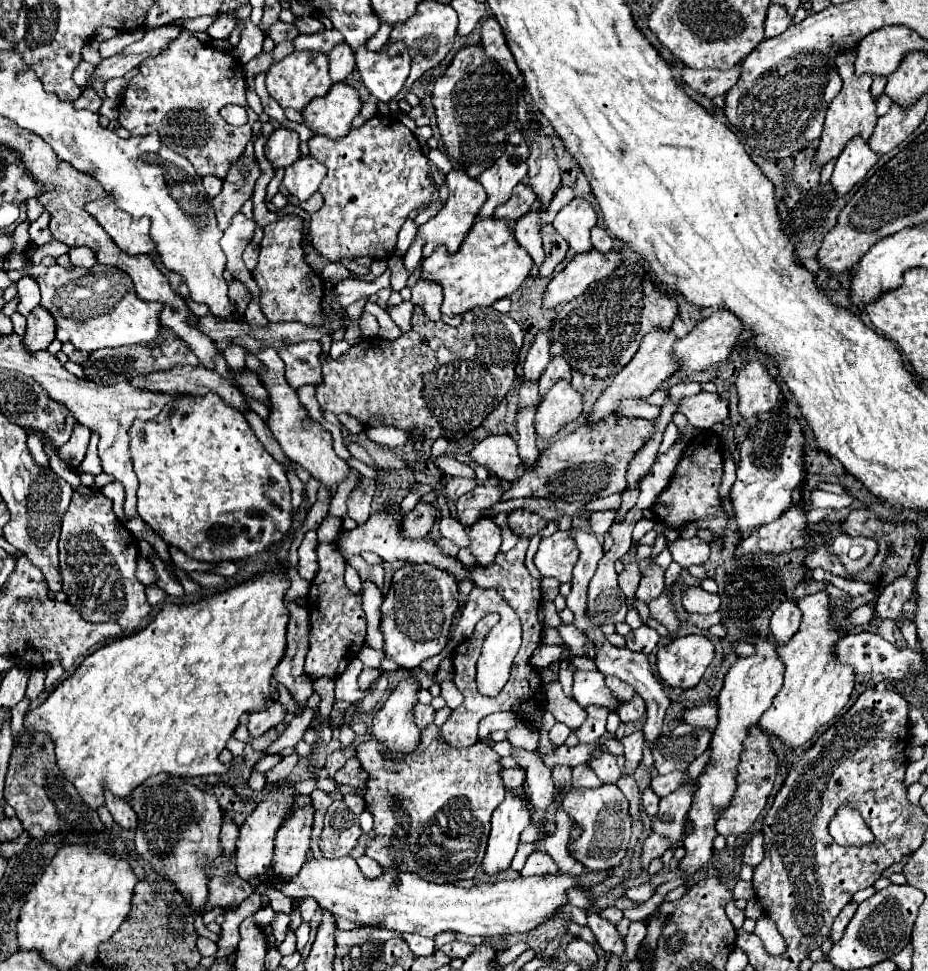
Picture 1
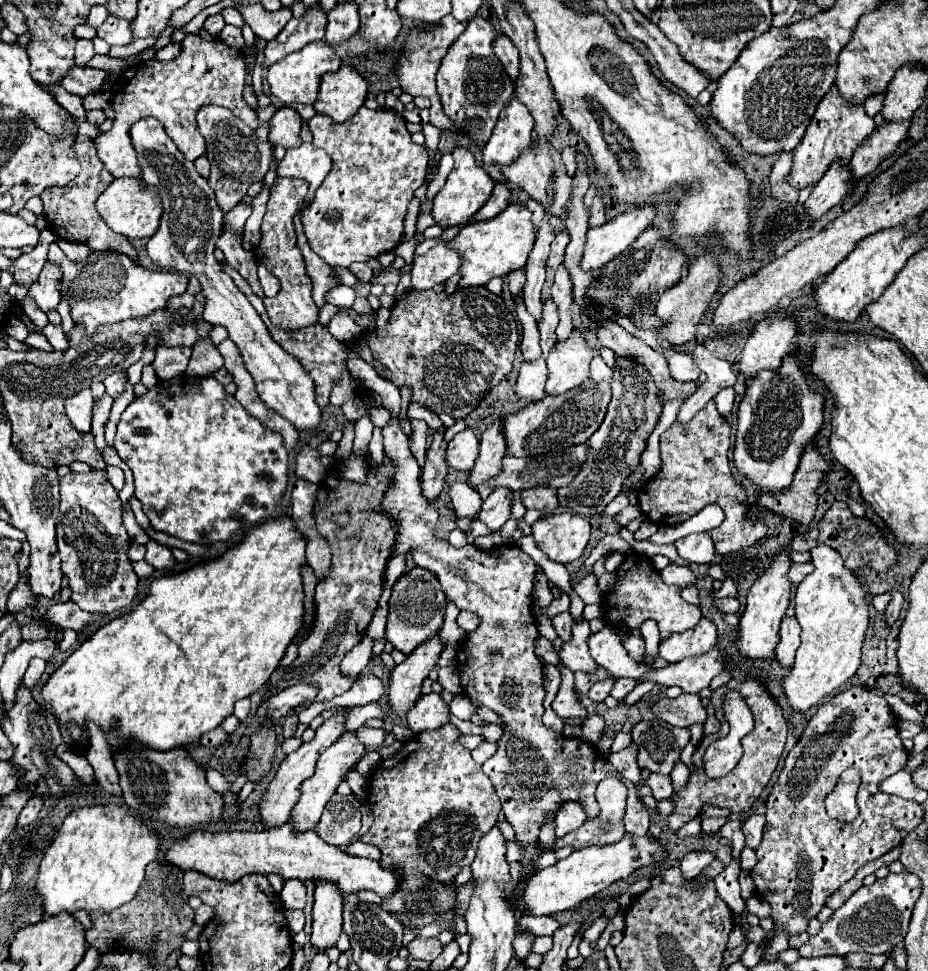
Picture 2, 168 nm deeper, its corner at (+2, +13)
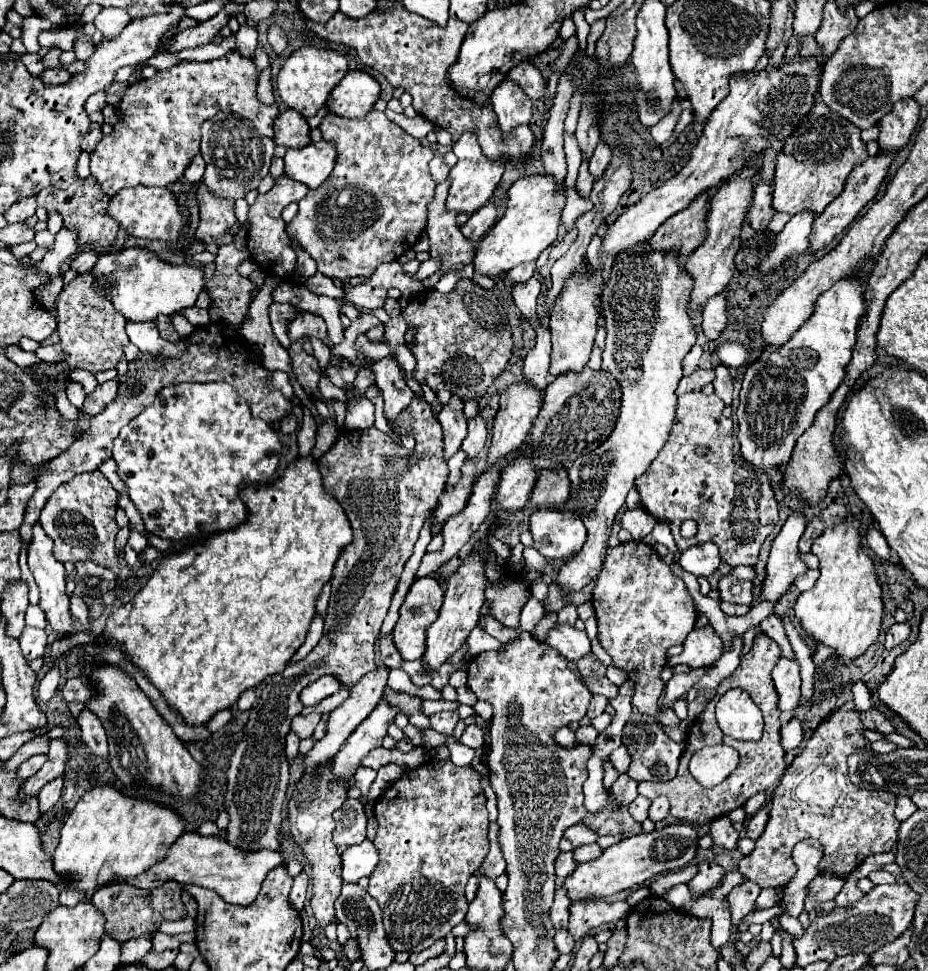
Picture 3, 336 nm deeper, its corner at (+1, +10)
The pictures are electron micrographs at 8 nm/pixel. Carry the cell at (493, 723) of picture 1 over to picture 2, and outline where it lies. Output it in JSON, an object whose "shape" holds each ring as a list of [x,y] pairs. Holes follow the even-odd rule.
{"shape":[[[459,694],[451,704],[449,704],[449,710],[453,716],[457,716],[459,720],[471,720],[471,716],[477,712],[475,706],[471,704],[469,698],[465,698],[463,694]]]}

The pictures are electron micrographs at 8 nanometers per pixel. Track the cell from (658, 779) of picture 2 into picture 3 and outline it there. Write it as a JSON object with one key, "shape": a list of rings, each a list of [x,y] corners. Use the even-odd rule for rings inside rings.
{"shape":[[[660,795],[660,797],[656,797],[654,801],[652,801],[652,805],[650,805],[650,819],[654,821],[654,823],[662,823],[666,817],[668,817],[668,809],[670,809],[670,803]]]}

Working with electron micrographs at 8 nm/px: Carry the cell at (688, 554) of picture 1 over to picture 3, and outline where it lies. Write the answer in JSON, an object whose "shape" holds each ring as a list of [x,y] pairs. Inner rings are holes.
{"shape":[[[704,543],[704,545],[694,545],[686,549],[680,555],[680,565],[684,571],[696,575],[696,577],[708,577],[712,575],[718,565],[720,565],[720,555],[718,547],[714,543]]]}

